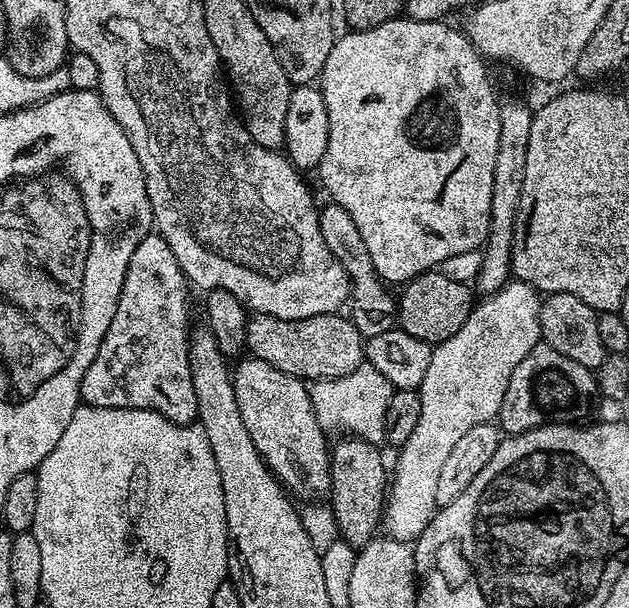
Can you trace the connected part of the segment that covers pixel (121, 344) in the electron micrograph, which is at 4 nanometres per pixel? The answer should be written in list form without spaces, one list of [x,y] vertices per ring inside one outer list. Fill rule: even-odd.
[[[157,234],[143,238],[132,254],[132,262],[128,262],[112,326],[108,326],[108,334],[104,334],[104,342],[100,342],[100,350],[96,350],[96,358],[82,379],[82,404],[97,408],[143,408],[168,418],[174,424],[193,424],[197,421],[196,389],[192,386],[190,365],[192,323],[189,291],[191,289],[180,262],[176,262],[176,254],[172,254],[172,246],[168,246],[168,242]]]

